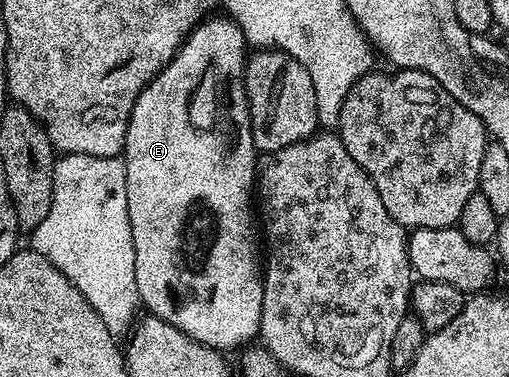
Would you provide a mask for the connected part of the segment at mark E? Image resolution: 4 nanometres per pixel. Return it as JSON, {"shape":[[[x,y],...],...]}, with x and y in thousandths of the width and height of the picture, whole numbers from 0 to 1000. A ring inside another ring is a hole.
{"shape":[[[407,45],[407,48],[401,48],[401,50],[399,50],[399,56],[397,56],[397,58],[395,58],[395,61],[391,61],[391,64],[389,64],[389,66],[385,66],[385,69],[383,69],[383,72],[381,72],[381,74],[379,74],[379,77],[377,77],[377,80],[375,80],[375,88],[373,88],[373,93],[369,93],[369,98],[367,98],[367,106],[363,106],[363,109],[361,109],[361,111],[360,111],[360,117],[358,117],[358,119],[354,119],[354,125],[352,125],[352,135],[350,135],[350,138],[348,138],[348,143],[346,143],[346,146],[344,146],[344,149],[342,149],[342,151],[338,151],[338,154],[336,154],[336,159],[334,159],[334,162],[330,162],[330,167],[328,167],[328,175],[326,175],[326,178],[322,178],[322,180],[320,180],[320,186],[318,186],[318,188],[314,188],[314,191],[312,191],[312,202],[310,202],[310,204],[308,204],[308,207],[305,207],[305,210],[299,210],[299,215],[297,215],[297,223],[293,223],[293,225],[291,225],[291,231],[287,231],[287,233],[285,233],[285,239],[281,239],[281,244],[277,244],[277,247],[275,247],[275,252],[273,252],[273,255],[271,255],[271,257],[269,257],[269,268],[267,268],[267,271],[265,271],[265,276],[263,276],[263,279],[261,279],[261,300],[259,300],[259,302],[257,302],[257,318],[255,318],[255,321],[253,321],[253,332],[251,332],[251,334],[250,334],[250,387],[248,387],[248,393],[246,393],[246,430],[248,430],[248,438],[250,438],[250,541],[251,541],[251,544],[253,544],[253,597],[255,597],[255,599],[257,599],[257,615],[259,615],[259,618],[261,618],[261,660],[263,660],[263,663],[265,663],[265,721],[267,721],[267,724],[269,724],[269,777],[271,777],[271,780],[273,780],[273,798],[275,798],[275,806],[279,806],[279,812],[281,812],[281,814],[283,814],[283,817],[287,817],[287,814],[289,814],[289,817],[287,817],[287,822],[289,822],[289,825],[291,825],[291,828],[295,828],[295,833],[299,833],[299,836],[306,836],[306,841],[310,841],[310,844],[312,844],[312,846],[314,846],[314,849],[316,849],[316,851],[332,851],[332,862],[340,862],[340,865],[342,865],[342,867],[346,867],[346,870],[348,870],[348,873],[356,873],[356,883],[363,883],[363,886],[365,886],[365,889],[369,889],[369,891],[371,891],[371,894],[379,894],[379,897],[381,897],[381,899],[385,899],[385,905],[387,905],[387,907],[389,907],[389,910],[399,910],[399,912],[403,912],[403,915],[405,915],[405,920],[420,920],[420,923],[422,923],[422,928],[424,928],[424,931],[428,931],[428,934],[432,934],[432,936],[446,936],[446,928],[450,928],[450,926],[452,926],[452,920],[470,920],[470,918],[472,918],[472,920],[470,920],[470,923],[475,923],[475,920],[477,920],[477,918],[479,918],[479,915],[485,915],[485,912],[491,912],[491,910],[493,910],[493,907],[495,907],[495,902],[499,902],[499,899],[501,899],[501,897],[503,897],[503,891],[507,891],[507,883],[509,883],[509,865],[511,865],[511,862],[513,862],[513,809],[515,809],[515,806],[517,806],[517,721],[519,721],[519,716],[521,716],[521,708],[519,708],[519,700],[517,700],[517,698],[515,698],[515,695],[513,695],[513,645],[511,645],[511,637],[509,637],[509,645],[507,645],[507,639],[505,639],[505,637],[501,637],[501,613],[503,613],[503,623],[505,623],[505,570],[503,570],[503,562],[501,562],[501,570],[499,570],[499,565],[497,565],[497,562],[493,562],[493,528],[495,528],[495,538],[497,538],[497,520],[499,520],[499,517],[501,517],[501,515],[503,515],[503,507],[505,507],[505,430],[503,430],[503,432],[501,432],[501,419],[505,419],[505,403],[503,403],[503,398],[501,398],[501,377],[499,377],[499,374],[497,374],[497,353],[495,353],[495,350],[493,350],[493,302],[491,302],[491,300],[489,300],[489,268],[487,268],[487,265],[485,265],[485,228],[483,228],[483,225],[481,225],[481,215],[479,215],[479,212],[477,212],[477,207],[479,207],[479,204],[481,204],[481,194],[483,194],[483,191],[485,191],[485,159],[487,159],[487,154],[489,154],[489,117],[487,117],[487,109],[485,109],[485,101],[483,101],[483,98],[481,98],[481,95],[479,95],[479,93],[477,93],[477,82],[475,82],[475,80],[473,80],[473,77],[472,77],[472,72],[468,72],[468,66],[464,66],[464,64],[462,64],[462,61],[460,61],[460,56],[458,56],[458,53],[456,53],[456,50],[452,50],[452,48],[450,48],[450,45],[436,45],[436,48],[438,48],[438,50],[422,50],[422,48],[424,48],[424,45]]]}

